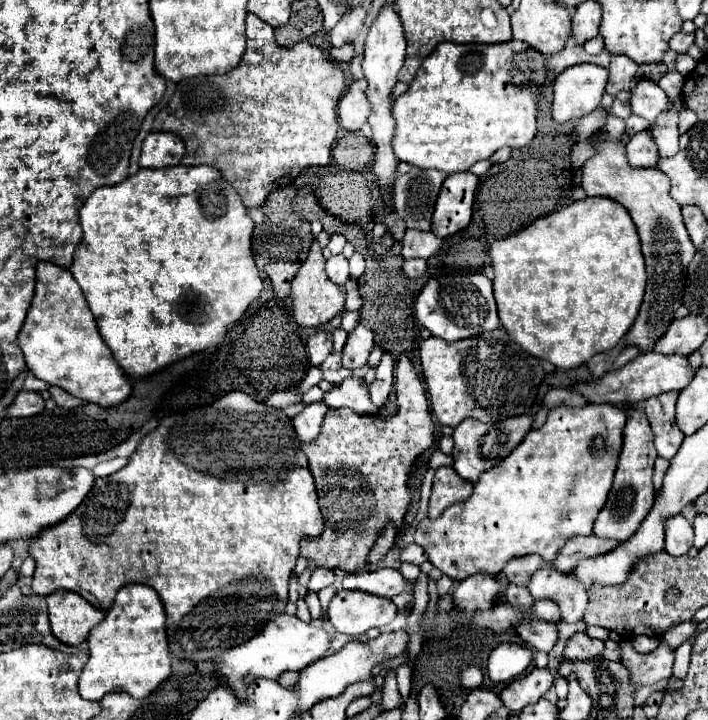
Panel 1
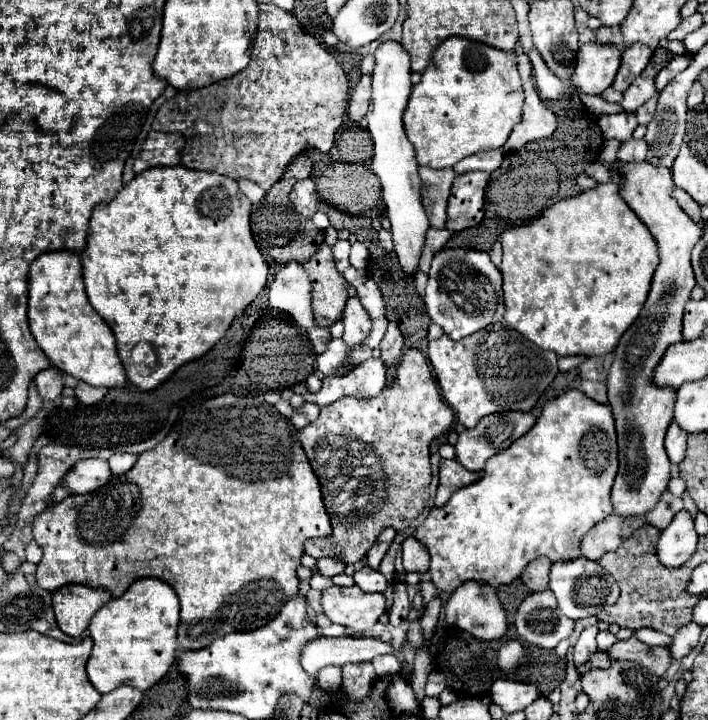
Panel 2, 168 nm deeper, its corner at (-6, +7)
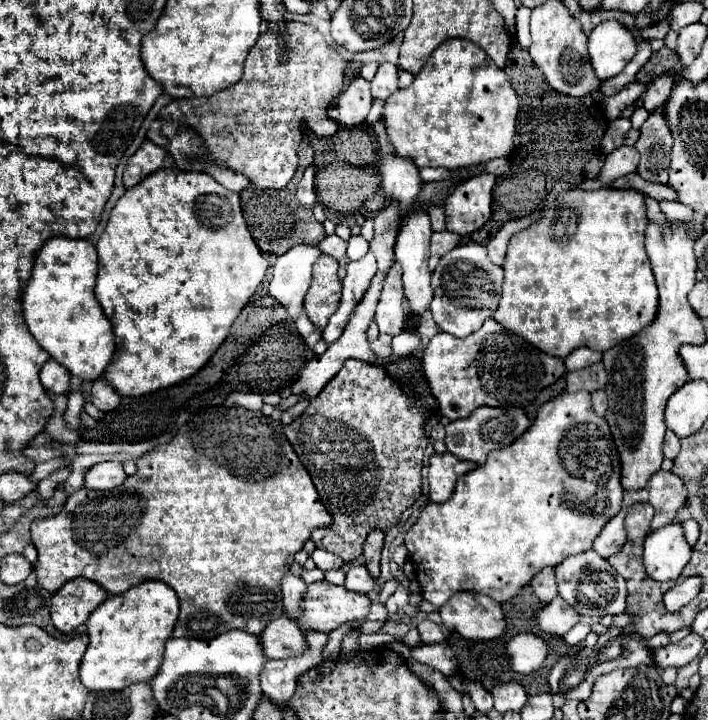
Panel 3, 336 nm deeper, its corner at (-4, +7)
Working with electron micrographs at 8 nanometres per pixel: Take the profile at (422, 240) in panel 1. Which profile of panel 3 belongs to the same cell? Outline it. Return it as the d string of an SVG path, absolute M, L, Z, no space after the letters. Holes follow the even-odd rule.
M443 230L443 232L435 232L431 236L431 260L429 260L429 268L435 270L439 258L443 254L447 254L449 250L453 250L457 244L459 244L461 236L459 234L453 234L449 230Z

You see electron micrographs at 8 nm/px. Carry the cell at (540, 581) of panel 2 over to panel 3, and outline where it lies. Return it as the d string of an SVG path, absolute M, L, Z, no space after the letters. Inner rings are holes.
M543 568L533 580L531 580L531 588L537 594L537 598L541 602L551 602L557 596L557 580L555 580L555 570L553 568Z

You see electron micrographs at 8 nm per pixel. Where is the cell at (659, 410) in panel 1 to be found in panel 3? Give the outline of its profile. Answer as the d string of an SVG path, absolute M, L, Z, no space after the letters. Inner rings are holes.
M667 430L667 434L665 434L663 454L665 454L665 458L669 458L669 460L673 460L673 458L679 454L679 438L677 438L677 434L671 434L671 430Z

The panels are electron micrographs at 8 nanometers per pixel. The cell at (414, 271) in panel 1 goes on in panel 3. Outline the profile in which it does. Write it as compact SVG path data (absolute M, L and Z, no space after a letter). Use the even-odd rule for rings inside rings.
M463 244L439 260L439 264L433 272L431 286L435 290L435 298L431 302L431 314L437 322L437 326L443 332L463 338L463 336L469 336L471 332L479 330L485 318L493 316L493 312L499 304L499 298L501 298L503 270L487 258L485 246Z

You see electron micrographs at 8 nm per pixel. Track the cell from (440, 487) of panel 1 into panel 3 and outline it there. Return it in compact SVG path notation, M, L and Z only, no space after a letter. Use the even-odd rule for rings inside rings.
M451 452L433 454L429 460L429 498L433 502L445 502L455 490L455 482L465 472L477 468L475 462L459 460Z

